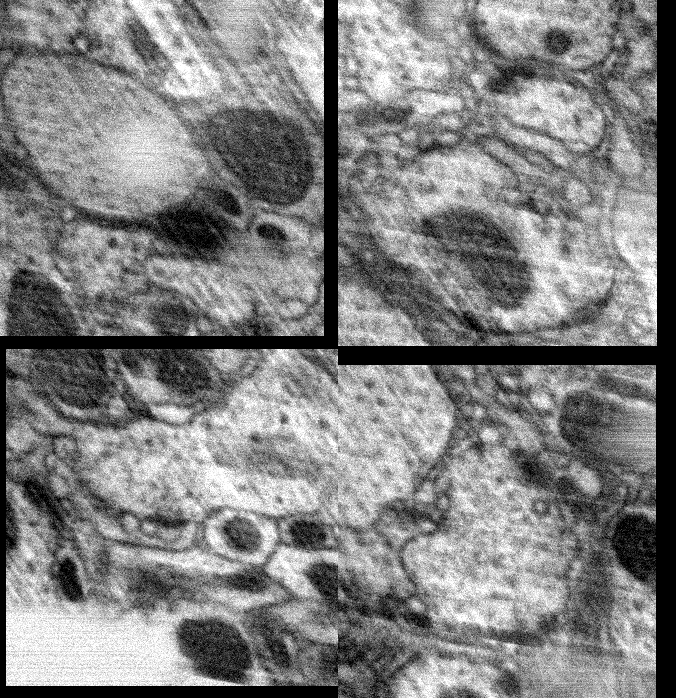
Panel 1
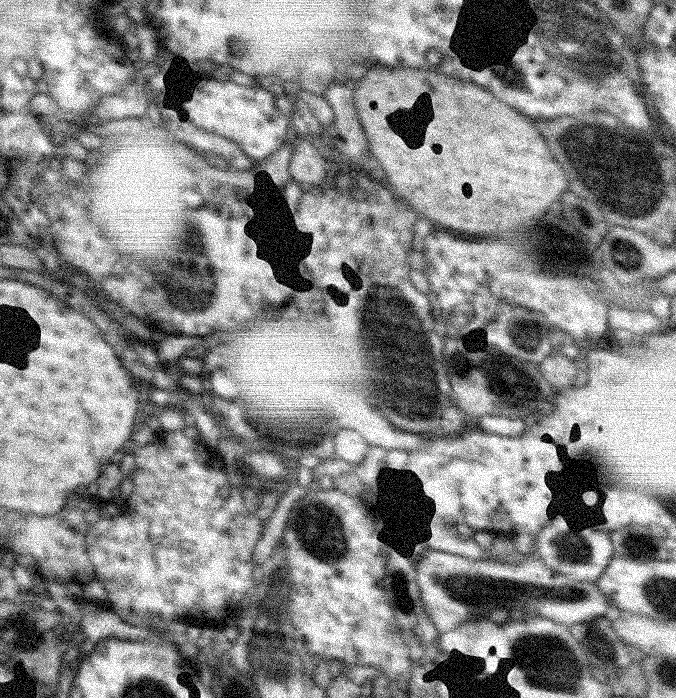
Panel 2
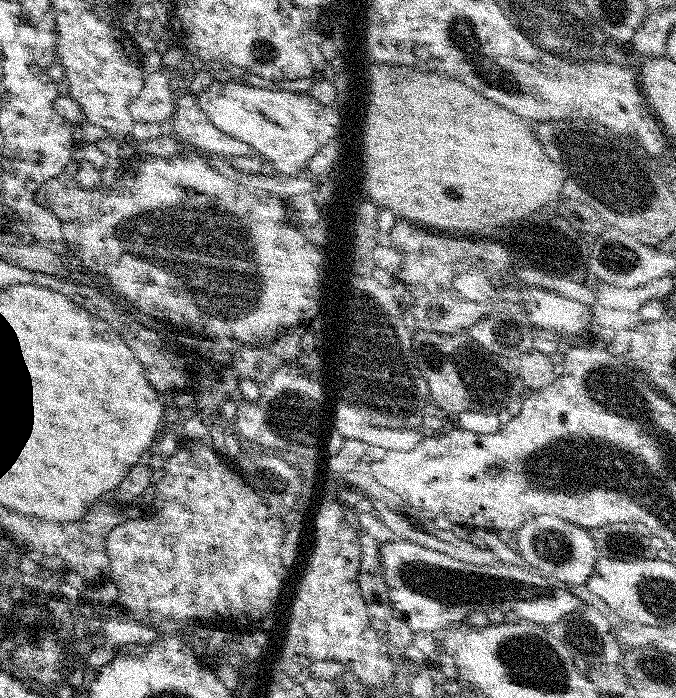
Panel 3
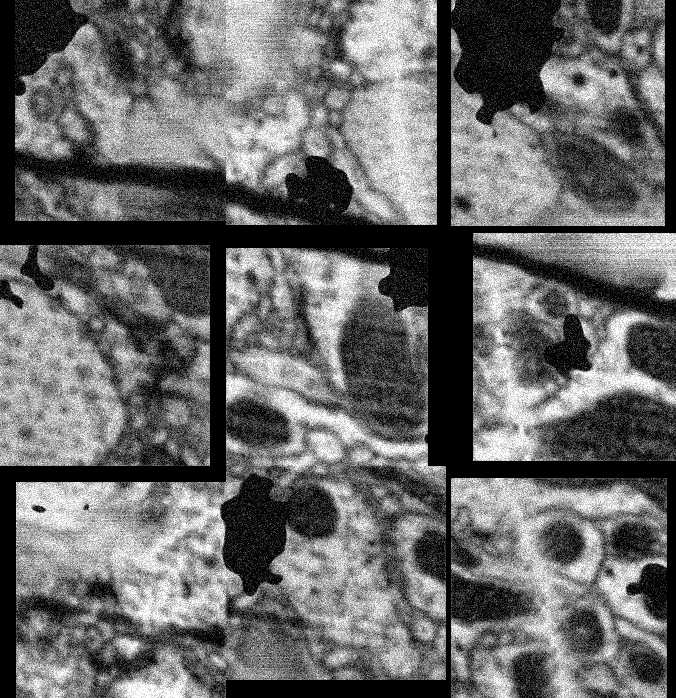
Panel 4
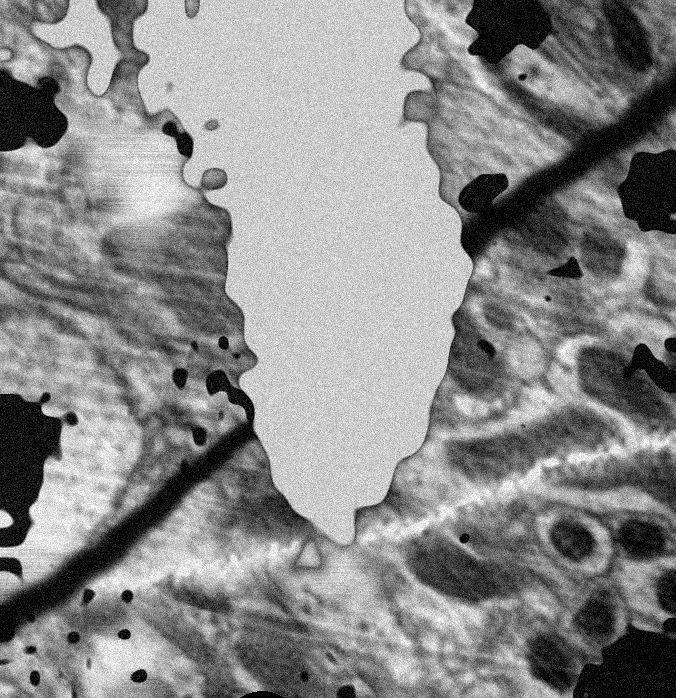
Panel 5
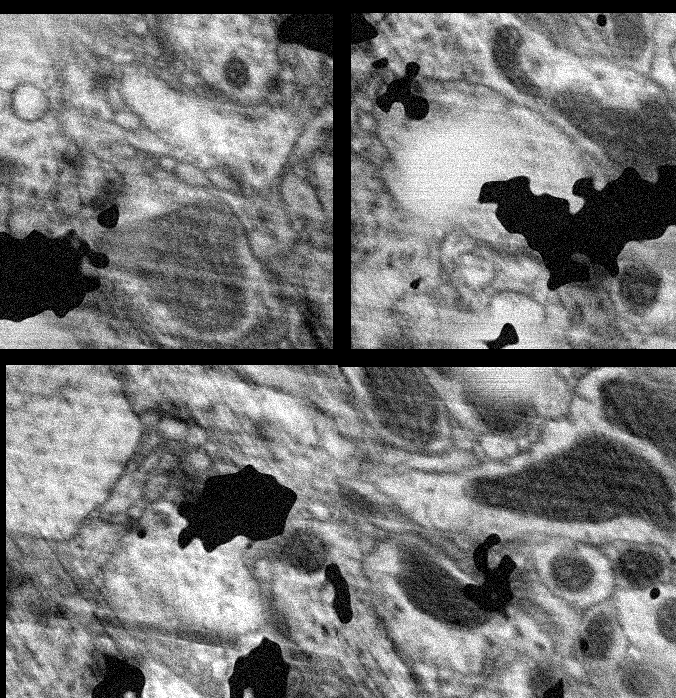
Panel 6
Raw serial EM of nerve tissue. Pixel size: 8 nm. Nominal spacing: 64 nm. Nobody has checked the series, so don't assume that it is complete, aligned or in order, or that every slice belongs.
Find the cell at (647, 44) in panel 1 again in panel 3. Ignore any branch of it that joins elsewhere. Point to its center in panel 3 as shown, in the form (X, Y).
(283, 127)

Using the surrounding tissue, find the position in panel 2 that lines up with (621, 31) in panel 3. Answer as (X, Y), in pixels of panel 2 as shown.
(627, 32)

